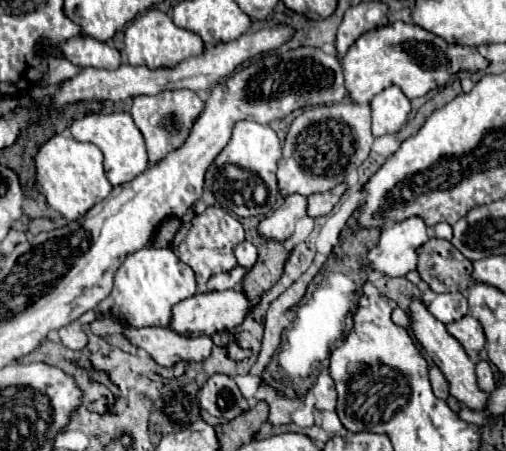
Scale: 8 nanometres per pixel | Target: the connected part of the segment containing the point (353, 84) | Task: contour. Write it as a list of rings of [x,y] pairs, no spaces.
[[[396,21],[364,33],[342,59],[346,89],[356,103],[370,103],[374,95],[384,91],[390,85],[398,85],[408,99],[424,97],[426,93],[444,87],[448,77],[454,77],[460,71],[478,73],[486,69],[490,61],[478,53],[476,47],[452,45],[424,31],[414,23]]]

